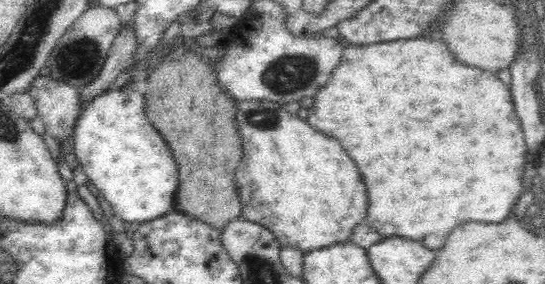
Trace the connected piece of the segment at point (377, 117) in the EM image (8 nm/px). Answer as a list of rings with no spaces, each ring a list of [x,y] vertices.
[[[428,37],[375,42],[369,45],[347,45],[341,59],[341,65],[333,71],[330,80],[319,88],[319,93],[315,95],[312,107],[308,109],[307,121],[325,135],[339,139],[345,153],[349,153],[349,157],[357,161],[357,167],[361,169],[361,175],[365,177],[365,183],[369,187],[369,212],[365,223],[382,236],[417,240],[437,250],[443,247],[447,235],[456,228],[457,223],[465,223],[467,219],[499,223],[512,216],[512,207],[524,189],[524,176],[528,173],[529,165],[525,165],[528,149],[525,147],[520,119],[514,110],[512,93],[495,73],[465,65],[447,48],[445,41],[439,43]]]

